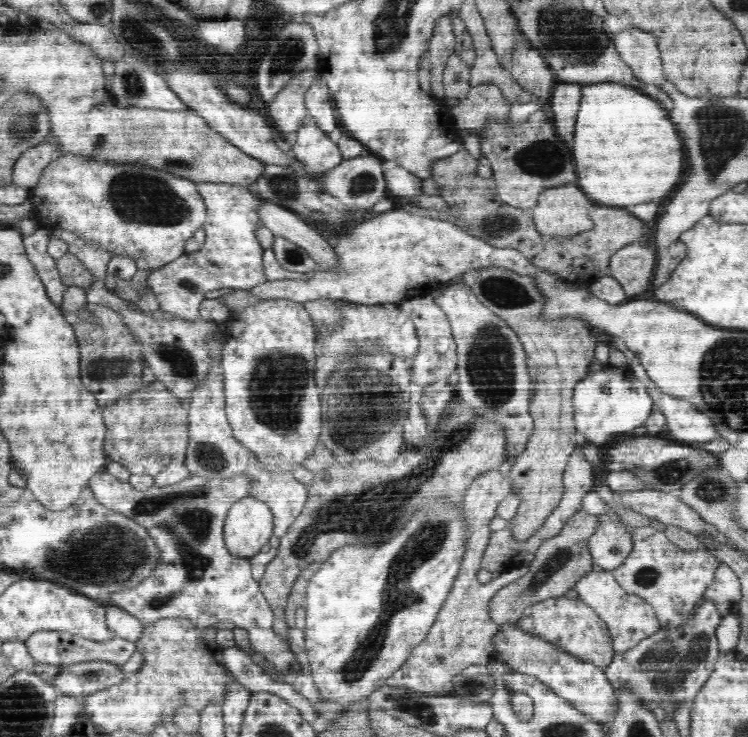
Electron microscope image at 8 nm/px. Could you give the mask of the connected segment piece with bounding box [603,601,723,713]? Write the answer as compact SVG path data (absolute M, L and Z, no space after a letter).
M706 601L683 625L675 629L659 629L644 637L625 654L616 655L603 671L618 692L624 687L632 689L642 697L644 708L651 711L670 712L670 709L662 711L668 704L673 707L684 703L692 705L721 654L716 630L722 618L718 605Z

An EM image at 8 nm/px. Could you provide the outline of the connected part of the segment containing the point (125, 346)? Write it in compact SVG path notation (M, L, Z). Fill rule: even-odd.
M92 301L88 303L88 308L100 324L80 319L73 312L66 312L65 319L73 325L77 336L81 356L81 378L85 388L97 397L98 404L104 409L122 396L144 388L142 378L145 362L139 344L116 311Z

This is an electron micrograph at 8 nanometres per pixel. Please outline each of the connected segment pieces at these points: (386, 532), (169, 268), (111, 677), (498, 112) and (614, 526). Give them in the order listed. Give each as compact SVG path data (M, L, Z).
M460 396L456 398L458 398L458 400L452 400L454 404L450 406L450 410L448 410L450 414L448 414L448 418L444 420L440 432L438 432L436 436L431 436L434 440L432 440L432 442L428 440L428 444L420 446L412 445L408 446L408 448L404 448L404 452L394 460L394 464L386 466L386 464L380 464L380 462L376 462L376 460L372 460L372 458L370 458L370 460L364 460L364 462L351 462L349 465L342 465L340 462L336 461L334 465L328 466L326 469L315 473L311 485L307 488L307 499L300 516L296 517L292 526L281 536L277 555L265 566L265 572L259 581L261 592L274 614L273 630L275 634L280 635L282 639L286 639L286 642L288 642L289 637L287 632L290 627L286 621L286 604L297 576L306 568L307 564L313 562L319 562L321 564L322 560L326 560L326 556L330 556L330 552L334 552L334 548L340 548L342 544L374 544L374 540L386 540L386 536L390 536L390 532L394 532L394 528L398 528L398 524L402 524L402 520L406 520L406 512L414 512L414 508L418 508L418 504L422 504L422 500L430 500L430 496L436 496L436 498L438 498L438 496L448 496L448 500L462 500L462 498L464 498L464 492L466 492L468 486L470 486L470 482L472 482L478 474L482 474L486 472L486 470L498 469L500 467L505 460L504 454L506 449L506 433L504 433L502 425L492 421L486 421L484 417L480 418L480 416L470 408L470 404L466 403L464 400L460 400Z
M203 181L198 184L199 194L207 206L207 219L203 229L206 241L198 252L185 254L180 258L152 269L146 283L156 295L159 310L173 314L178 319L192 323L201 319L201 302L208 291L220 288L251 289L266 282L263 269L264 249L254 232L261 226L257 213L258 196L241 185L220 184L217 181Z
M89 661L62 668L49 686L59 695L84 697L120 684L125 678L121 666L106 661Z
M492 83L471 86L466 98L450 108L457 129L478 134L491 116L502 118L505 114L512 114L511 105L504 97L505 90L505 87Z
M606 514L600 515L599 525L590 537L588 548L594 563L603 570L614 570L632 552L630 529L622 523L612 521Z

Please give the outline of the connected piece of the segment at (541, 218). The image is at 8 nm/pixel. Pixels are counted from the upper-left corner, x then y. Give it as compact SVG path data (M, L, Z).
M576 184L558 185L549 189L543 189L533 209L533 222L536 229L545 238L572 238L571 236L590 230L593 227L589 212L592 202L588 196L576 188Z

